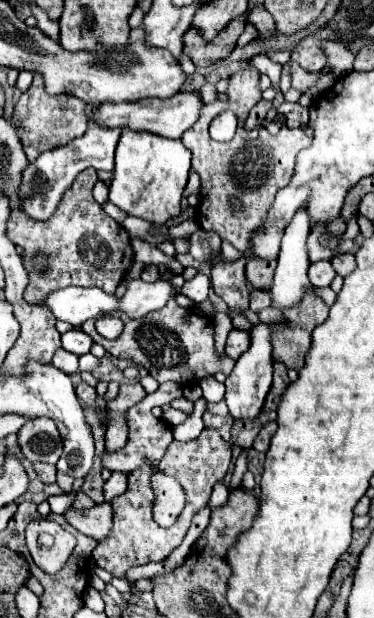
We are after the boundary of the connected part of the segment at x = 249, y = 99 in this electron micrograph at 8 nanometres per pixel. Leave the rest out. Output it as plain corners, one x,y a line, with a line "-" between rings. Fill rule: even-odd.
246,66
240,72
234,72
230,76
228,86
228,102
212,102
202,110
200,120
196,126
192,126
182,136
182,144
192,152
192,170
200,176
200,204
196,208
196,220
202,228
216,232
222,240
230,242
240,252
245,252
252,242
252,236
258,228
264,226
268,220
268,212
274,204
274,196
280,188
284,188
292,176
296,166
296,156
300,150
308,148
312,144
312,138
304,134
304,130
296,128
290,130
288,126
282,126
278,136
270,136
268,130
262,126
258,130
244,130
244,120
248,112
260,102
260,90
258,90
260,72
254,66
-
222,110
232,110
238,116
238,130
236,136
222,144
214,142
208,136
208,124
212,118
216,118
-
238,196
244,204
240,212
232,212
228,206
228,198

